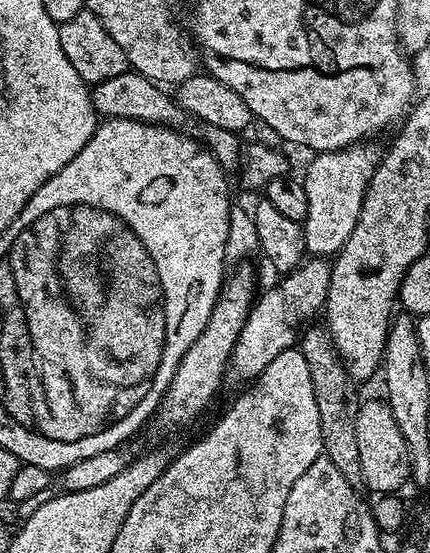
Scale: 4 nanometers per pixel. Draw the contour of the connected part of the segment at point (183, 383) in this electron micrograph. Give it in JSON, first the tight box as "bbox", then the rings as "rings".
{"bbox":[159,264,258,426],"rings":[[[249,264],[238,265],[241,266],[238,270],[230,269],[226,273],[215,308],[207,320],[207,328],[203,328],[199,340],[195,340],[195,344],[187,348],[167,392],[161,398],[159,418],[161,416],[169,426],[191,425],[216,400],[221,382],[223,386],[226,381],[229,357],[258,293],[257,278],[253,275],[252,268],[245,265]]]}

